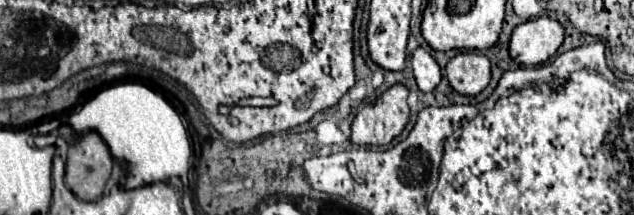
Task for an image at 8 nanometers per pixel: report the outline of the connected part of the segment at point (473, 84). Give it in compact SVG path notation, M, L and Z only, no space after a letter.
M459 52L447 62L445 72L451 88L465 96L477 96L491 80L491 64L477 52Z

